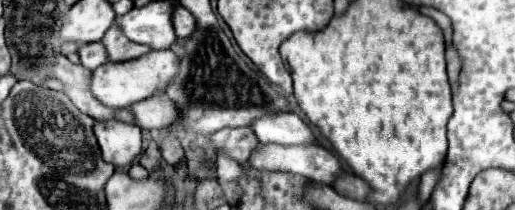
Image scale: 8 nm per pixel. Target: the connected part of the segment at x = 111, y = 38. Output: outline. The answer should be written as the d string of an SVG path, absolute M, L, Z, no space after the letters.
M114 24L110 26L110 30L104 34L102 38L102 44L106 46L108 50L108 56L112 62L124 62L124 60L132 60L132 58L138 58L142 54L148 54L152 48L146 48L142 44L136 44L132 40L128 40L120 28L116 28Z

